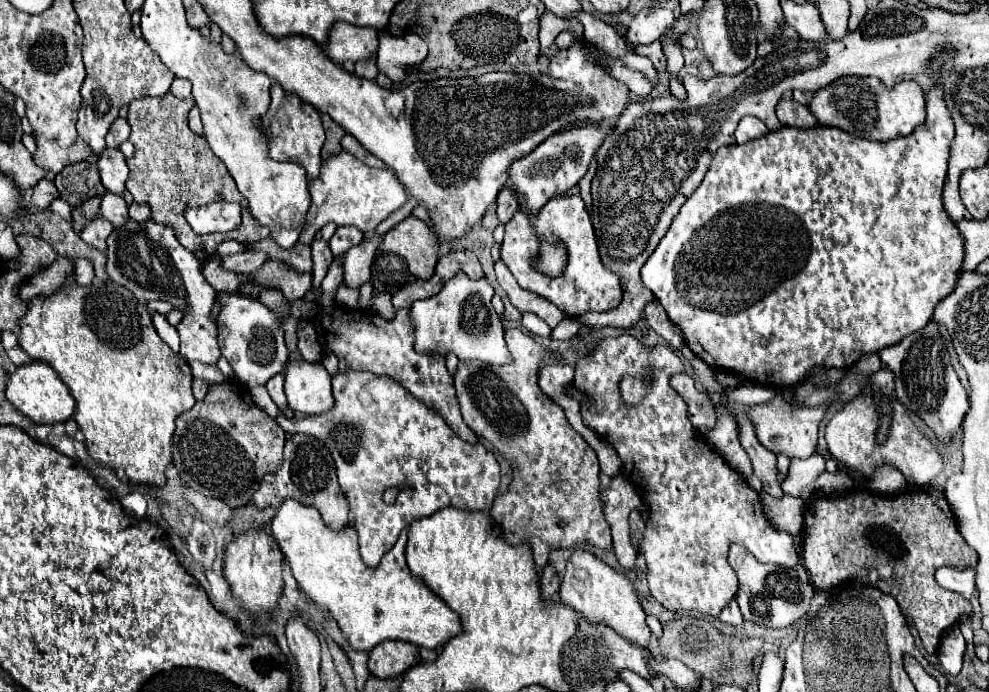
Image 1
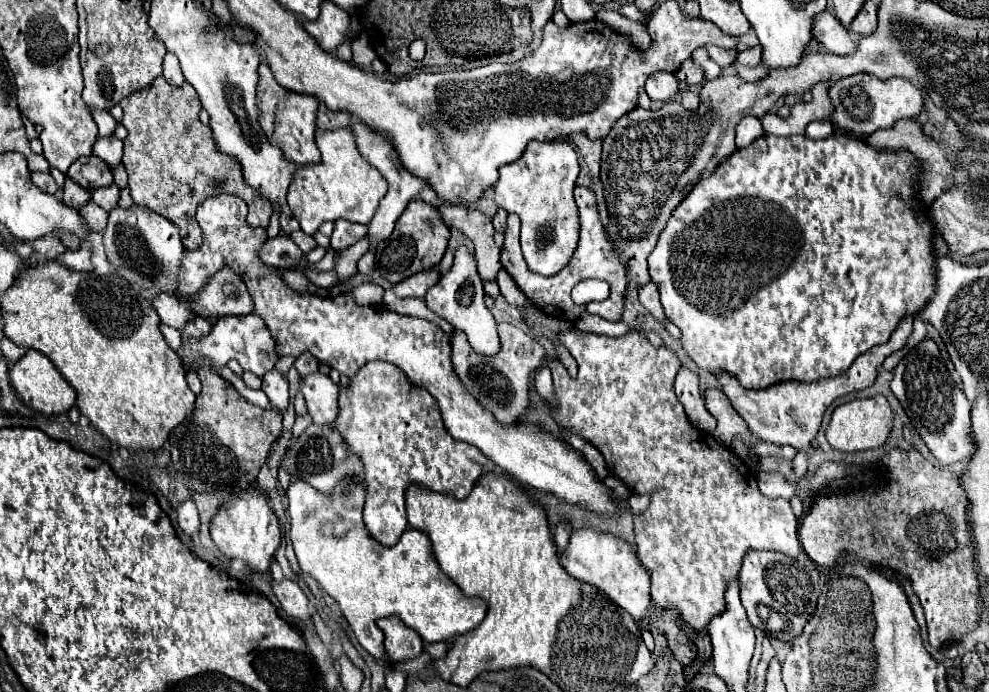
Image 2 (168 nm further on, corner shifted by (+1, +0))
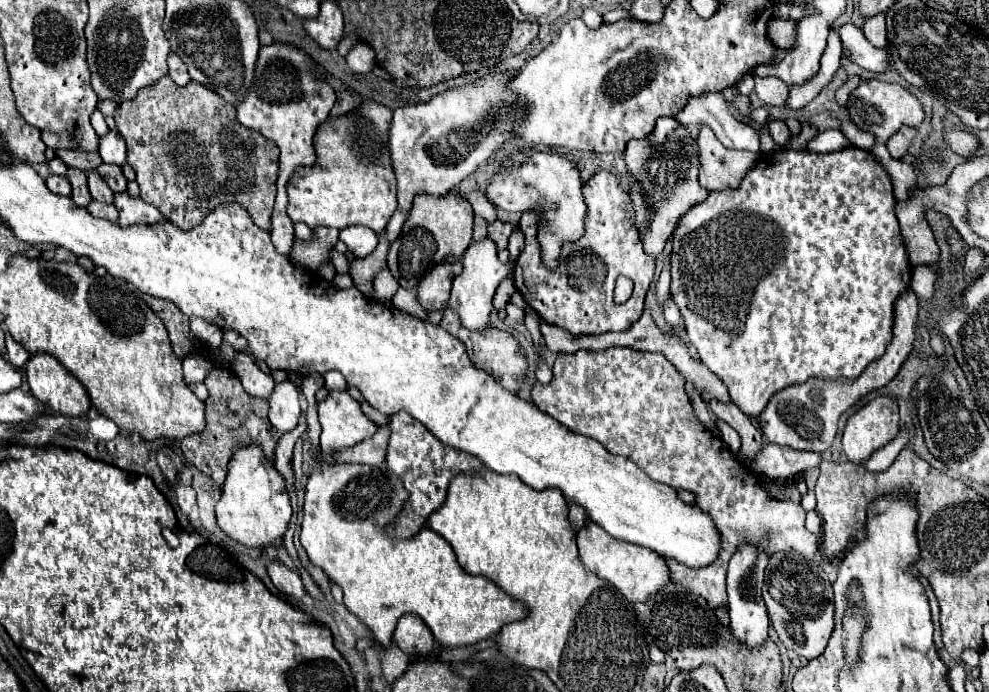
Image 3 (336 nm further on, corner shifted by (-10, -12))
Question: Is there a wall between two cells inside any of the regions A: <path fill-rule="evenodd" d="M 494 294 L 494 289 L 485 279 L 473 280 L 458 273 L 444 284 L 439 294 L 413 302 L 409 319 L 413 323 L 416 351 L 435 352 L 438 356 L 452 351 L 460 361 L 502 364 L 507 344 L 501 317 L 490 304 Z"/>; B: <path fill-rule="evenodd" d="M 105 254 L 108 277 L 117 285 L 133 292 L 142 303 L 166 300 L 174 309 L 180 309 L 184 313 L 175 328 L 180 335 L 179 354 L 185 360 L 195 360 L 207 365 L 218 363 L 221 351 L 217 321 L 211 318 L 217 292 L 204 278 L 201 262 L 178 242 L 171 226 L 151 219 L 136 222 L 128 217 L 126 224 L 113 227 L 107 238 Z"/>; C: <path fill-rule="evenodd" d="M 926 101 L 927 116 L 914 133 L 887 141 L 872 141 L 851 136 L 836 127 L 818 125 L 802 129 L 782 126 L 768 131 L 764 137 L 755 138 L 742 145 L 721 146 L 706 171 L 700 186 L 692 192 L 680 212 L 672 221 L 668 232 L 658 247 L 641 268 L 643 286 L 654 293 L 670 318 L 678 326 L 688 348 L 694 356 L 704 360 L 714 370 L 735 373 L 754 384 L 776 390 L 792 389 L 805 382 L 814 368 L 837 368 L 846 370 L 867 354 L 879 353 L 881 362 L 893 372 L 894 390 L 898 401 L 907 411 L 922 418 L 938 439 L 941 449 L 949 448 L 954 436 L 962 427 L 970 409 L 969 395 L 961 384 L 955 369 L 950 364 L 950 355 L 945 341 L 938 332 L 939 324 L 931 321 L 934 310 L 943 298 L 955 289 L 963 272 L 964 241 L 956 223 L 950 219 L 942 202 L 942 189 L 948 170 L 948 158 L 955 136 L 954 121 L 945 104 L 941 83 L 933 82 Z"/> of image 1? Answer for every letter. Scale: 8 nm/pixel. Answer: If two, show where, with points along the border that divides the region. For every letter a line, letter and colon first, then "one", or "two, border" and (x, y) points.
A: one
B: one
C: two, border (931, 321), (928, 321), (919, 329), (908, 333), (892, 345), (887, 345), (879, 352)

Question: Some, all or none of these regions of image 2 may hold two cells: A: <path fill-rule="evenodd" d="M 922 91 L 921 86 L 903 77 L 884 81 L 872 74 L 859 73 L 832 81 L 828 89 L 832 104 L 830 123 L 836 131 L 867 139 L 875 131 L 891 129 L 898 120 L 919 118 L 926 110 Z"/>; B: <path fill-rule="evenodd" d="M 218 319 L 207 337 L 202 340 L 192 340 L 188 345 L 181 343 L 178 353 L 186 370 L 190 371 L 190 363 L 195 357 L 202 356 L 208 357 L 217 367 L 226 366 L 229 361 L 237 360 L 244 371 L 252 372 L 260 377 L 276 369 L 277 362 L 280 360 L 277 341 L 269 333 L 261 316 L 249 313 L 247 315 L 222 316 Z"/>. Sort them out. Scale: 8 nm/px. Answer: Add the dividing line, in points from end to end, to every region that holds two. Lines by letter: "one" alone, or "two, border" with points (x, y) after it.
A: one
B: one

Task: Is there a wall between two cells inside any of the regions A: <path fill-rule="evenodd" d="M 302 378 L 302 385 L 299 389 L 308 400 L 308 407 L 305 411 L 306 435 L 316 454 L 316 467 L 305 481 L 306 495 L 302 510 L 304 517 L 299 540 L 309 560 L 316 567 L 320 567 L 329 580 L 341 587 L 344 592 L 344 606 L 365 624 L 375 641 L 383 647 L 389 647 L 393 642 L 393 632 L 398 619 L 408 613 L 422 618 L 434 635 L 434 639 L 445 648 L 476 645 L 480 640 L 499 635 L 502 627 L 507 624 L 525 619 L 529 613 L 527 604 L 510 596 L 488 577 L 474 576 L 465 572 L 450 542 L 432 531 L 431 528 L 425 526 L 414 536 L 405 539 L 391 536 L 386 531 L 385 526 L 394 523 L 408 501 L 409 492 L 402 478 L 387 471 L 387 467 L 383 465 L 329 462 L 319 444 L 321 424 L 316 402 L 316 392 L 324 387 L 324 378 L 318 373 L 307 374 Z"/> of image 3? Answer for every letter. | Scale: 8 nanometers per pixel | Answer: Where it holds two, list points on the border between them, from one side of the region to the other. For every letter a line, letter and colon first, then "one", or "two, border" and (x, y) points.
A: one

